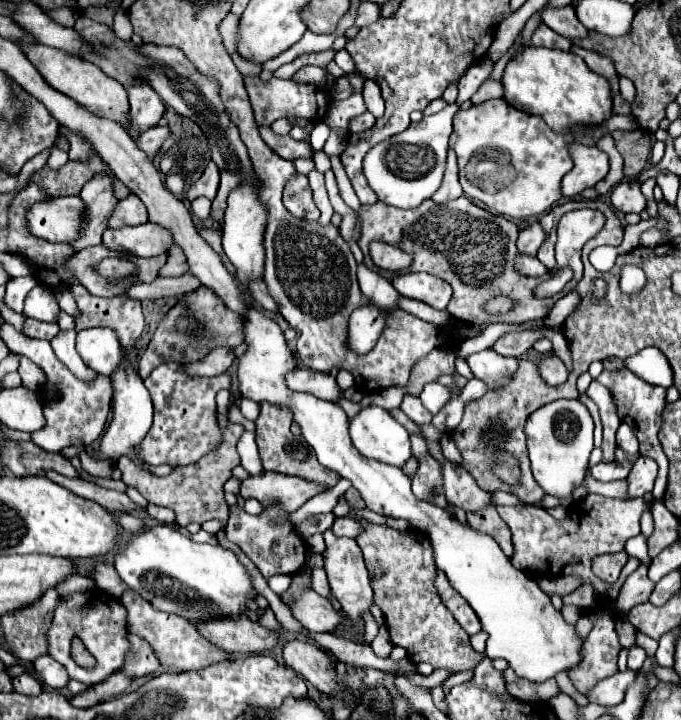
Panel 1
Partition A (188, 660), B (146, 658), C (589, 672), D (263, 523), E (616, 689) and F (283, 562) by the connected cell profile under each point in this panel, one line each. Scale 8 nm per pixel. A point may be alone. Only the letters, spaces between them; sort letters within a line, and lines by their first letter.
A
B
C
D F
E

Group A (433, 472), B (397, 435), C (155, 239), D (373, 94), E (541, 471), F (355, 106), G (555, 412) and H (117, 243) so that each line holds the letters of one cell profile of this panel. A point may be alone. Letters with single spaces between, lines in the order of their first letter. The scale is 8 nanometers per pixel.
A
B
C H
D
E G
F

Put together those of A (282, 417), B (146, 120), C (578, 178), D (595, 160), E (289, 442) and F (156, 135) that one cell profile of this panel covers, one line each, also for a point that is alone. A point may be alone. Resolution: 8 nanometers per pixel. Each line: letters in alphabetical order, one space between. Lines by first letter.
A E
B
C D
F

